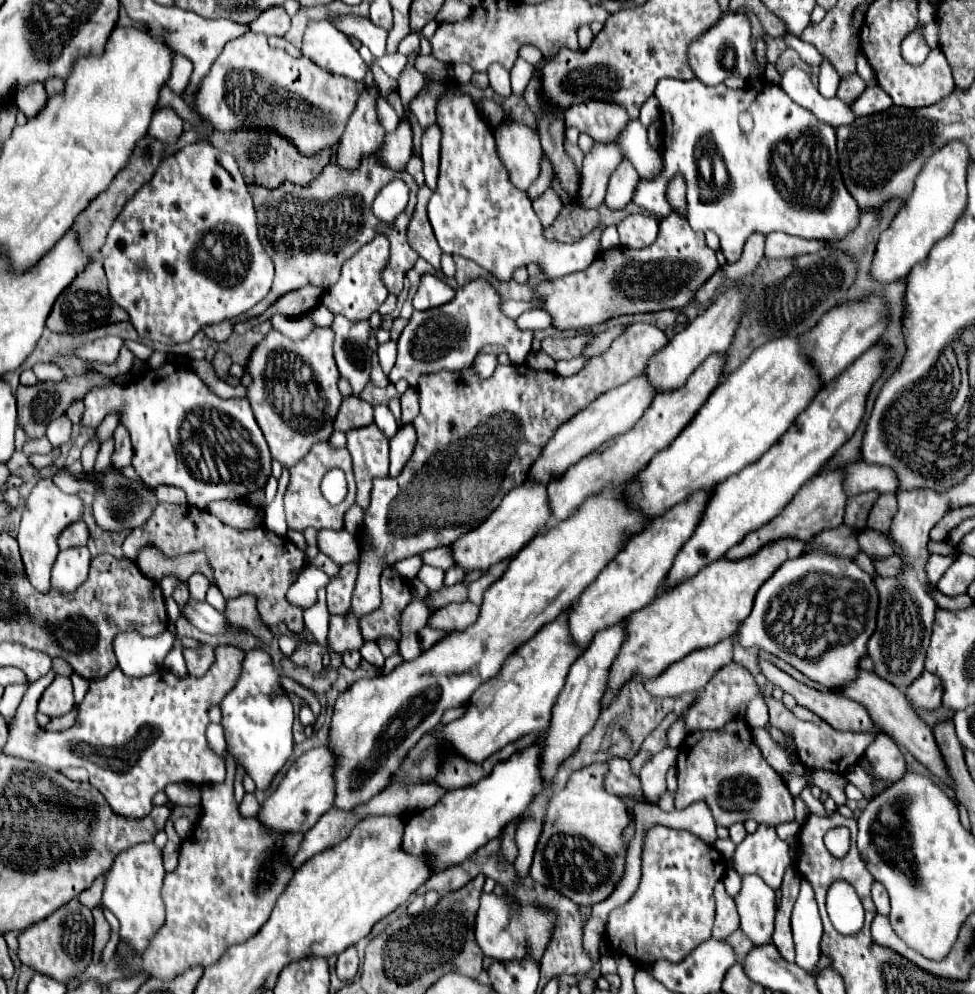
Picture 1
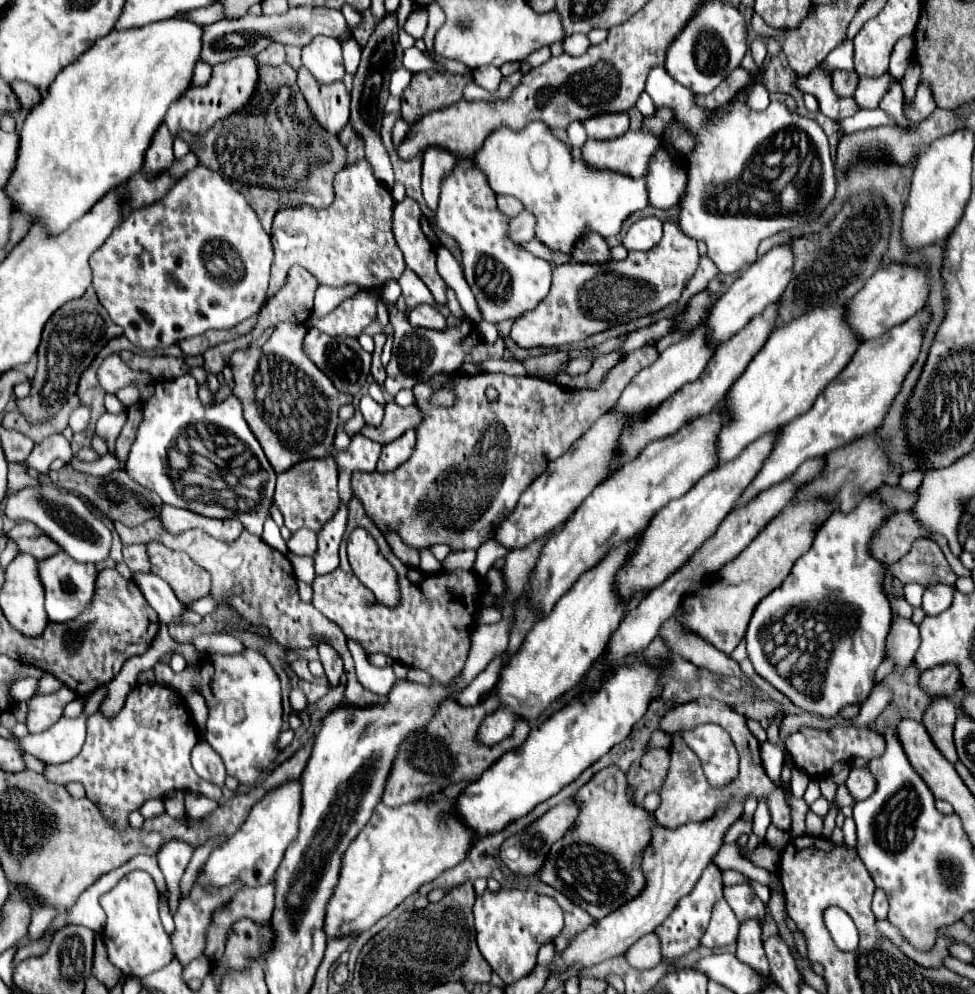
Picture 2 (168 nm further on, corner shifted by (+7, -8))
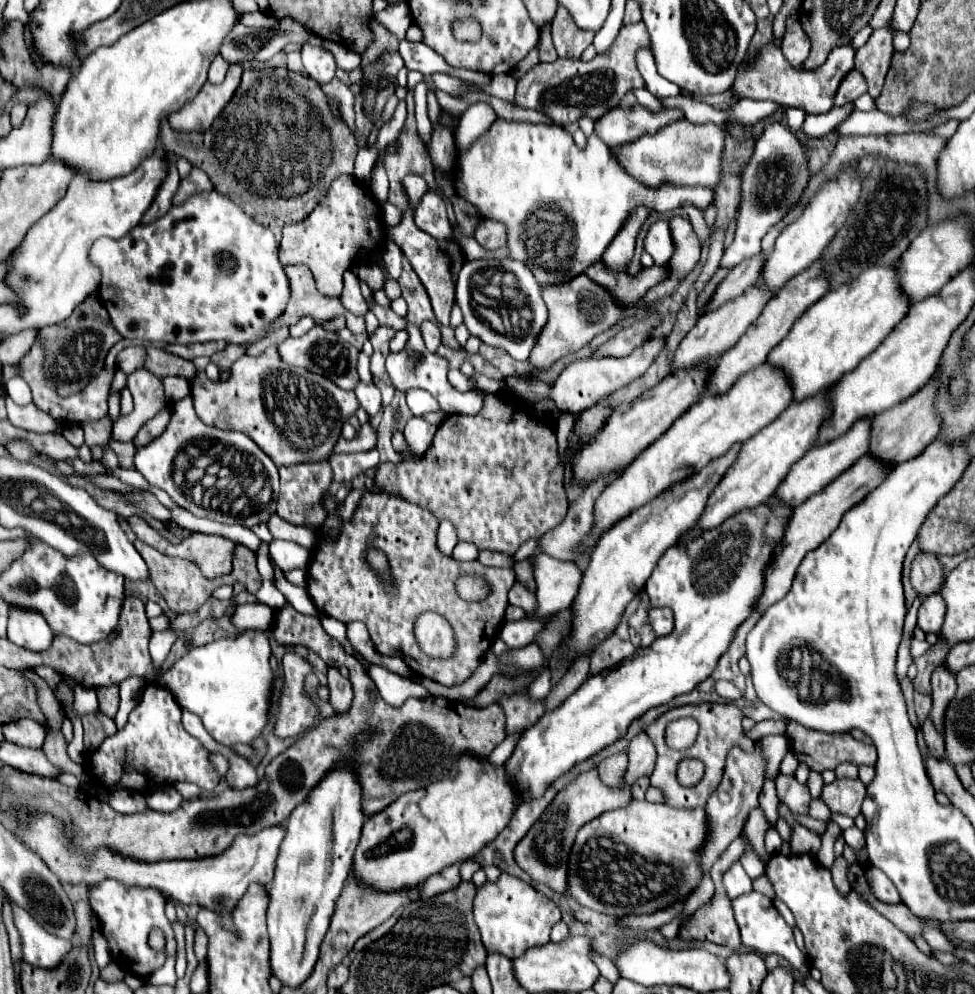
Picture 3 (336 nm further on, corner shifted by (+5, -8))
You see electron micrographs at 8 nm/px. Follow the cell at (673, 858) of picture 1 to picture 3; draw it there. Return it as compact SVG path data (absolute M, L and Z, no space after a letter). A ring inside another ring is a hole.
M735 863L725 875L723 875L723 883L725 883L725 889L727 889L727 895L731 899L743 895L743 893L749 893L753 891L753 881L749 879L749 875L743 871L741 863Z

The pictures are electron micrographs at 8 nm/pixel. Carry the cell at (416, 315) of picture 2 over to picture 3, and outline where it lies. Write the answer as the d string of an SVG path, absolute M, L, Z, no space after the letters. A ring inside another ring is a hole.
M425 321L425 323L421 325L421 333L423 333L423 339L425 339L425 347L427 347L431 353L435 353L437 347L441 345L439 327L437 327L435 323L431 323L431 321Z

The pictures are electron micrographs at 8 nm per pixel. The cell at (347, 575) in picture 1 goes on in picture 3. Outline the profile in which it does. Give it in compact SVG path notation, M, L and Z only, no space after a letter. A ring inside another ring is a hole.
M367 493L355 517L341 527L337 539L319 541L313 547L307 569L307 591L319 613L341 623L363 621L381 655L401 657L417 675L451 687L465 683L491 649L505 619L505 609L509 605L507 589L515 583L515 575L513 569L485 567L479 561L445 557L437 549L437 527L439 519L429 509L409 503L397 493ZM367 547L377 547L387 555L393 585L385 585L371 569L365 559ZM459 573L483 573L483 577L491 581L487 599L479 603L463 601L453 585ZM425 611L435 611L451 621L459 643L455 659L431 659L417 647L411 623Z

